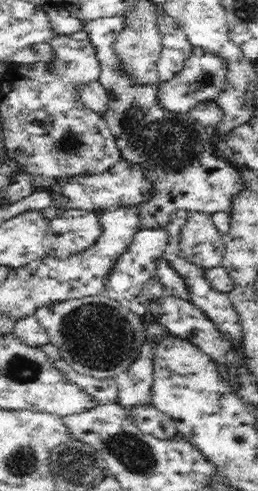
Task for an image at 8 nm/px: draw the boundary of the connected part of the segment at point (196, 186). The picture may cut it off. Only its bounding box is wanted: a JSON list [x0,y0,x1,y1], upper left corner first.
[84,17,240,230]

